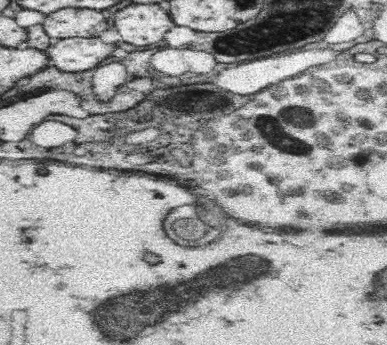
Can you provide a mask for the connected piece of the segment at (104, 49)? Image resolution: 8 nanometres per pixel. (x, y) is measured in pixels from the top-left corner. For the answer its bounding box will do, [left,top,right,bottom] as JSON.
[45,37,119,73]

